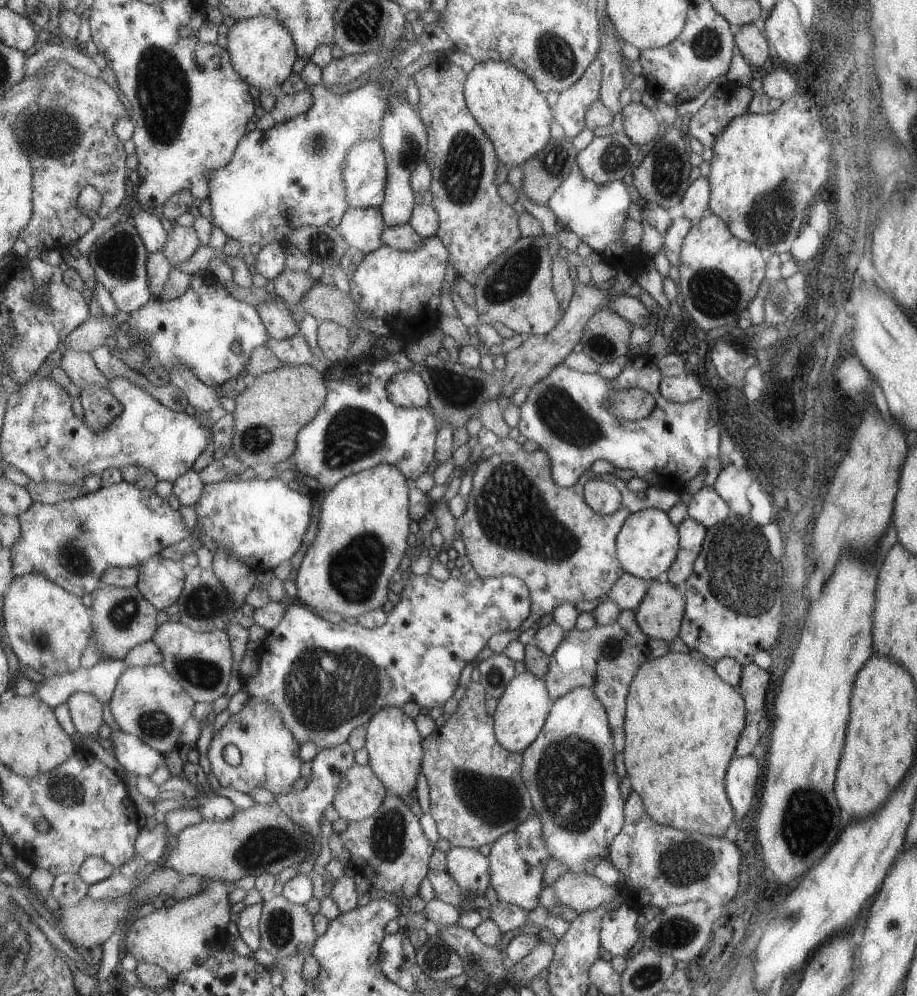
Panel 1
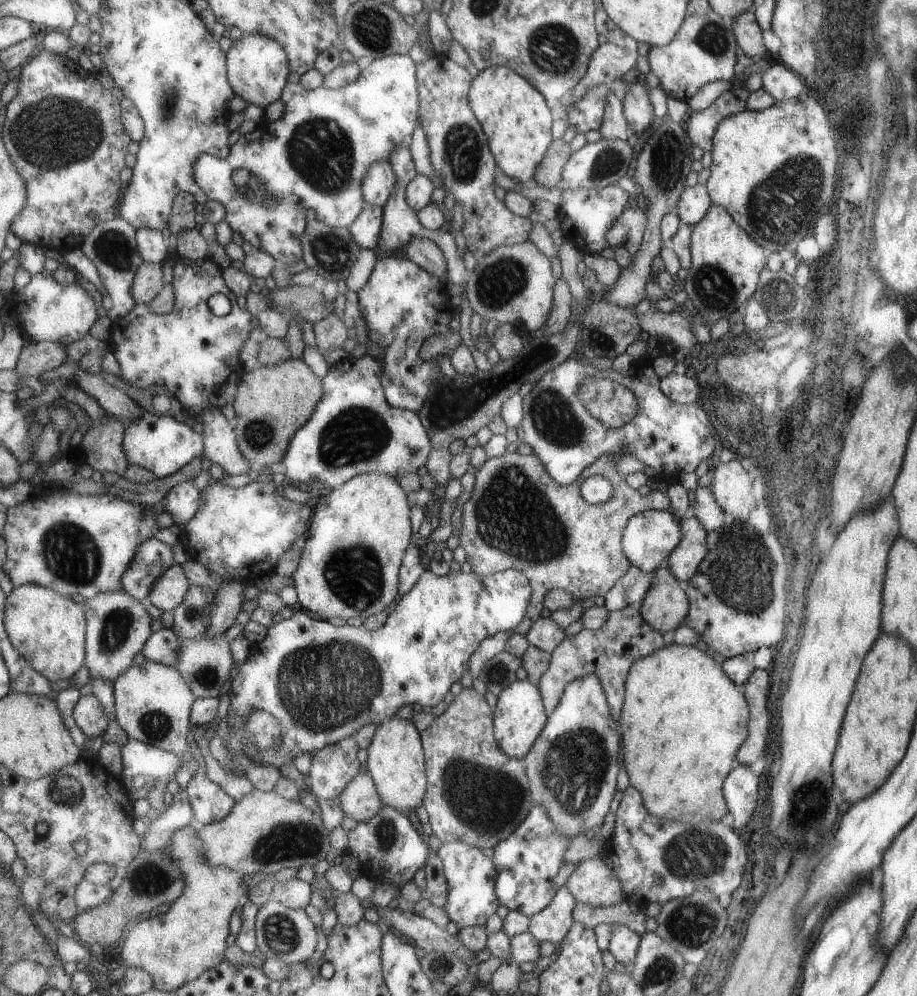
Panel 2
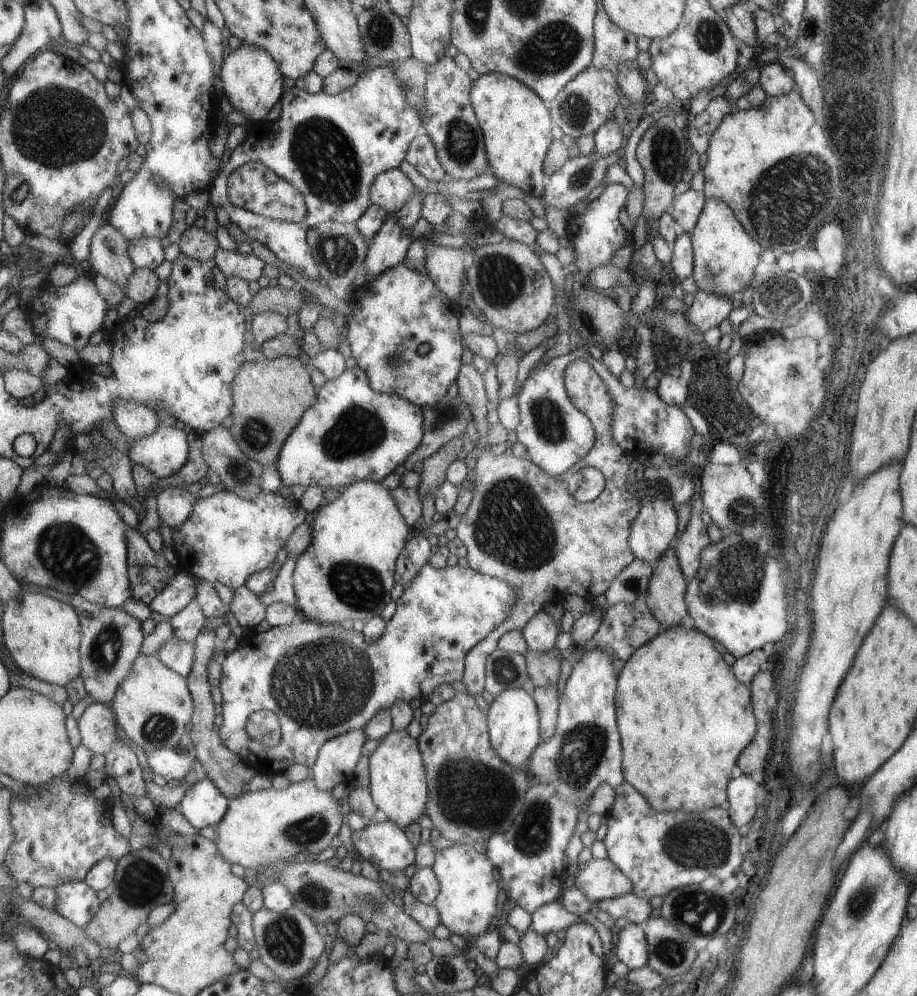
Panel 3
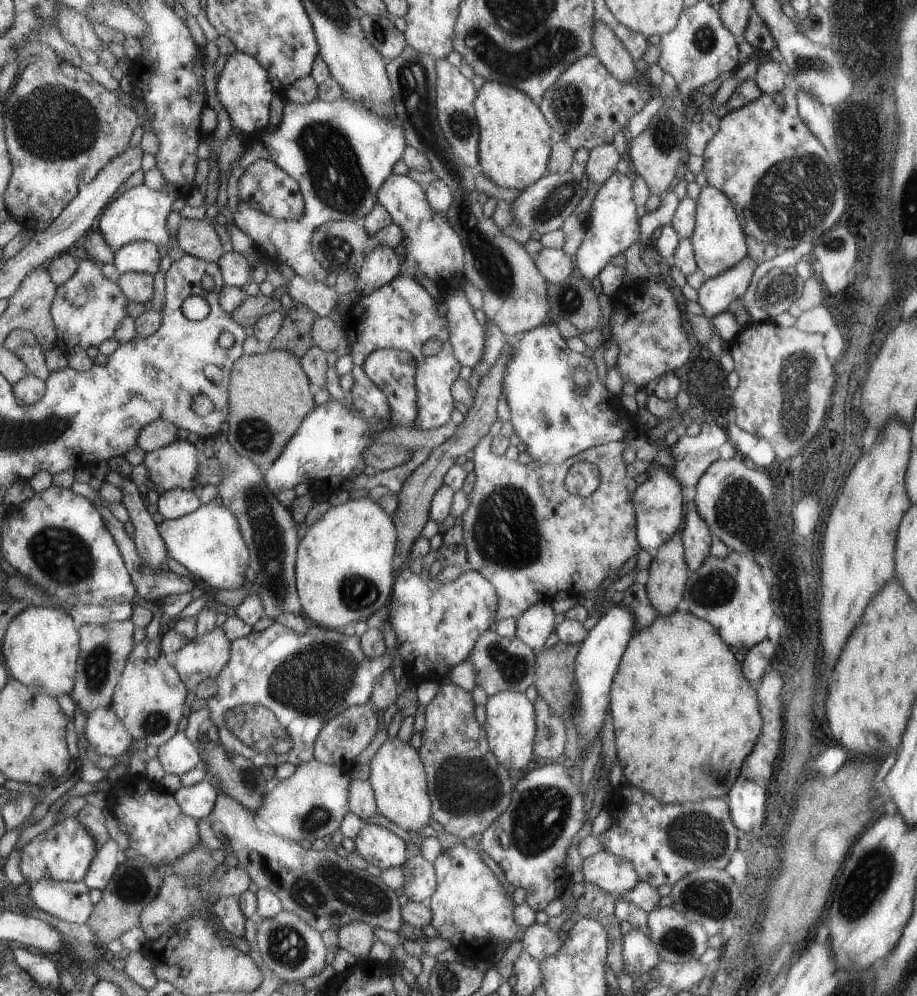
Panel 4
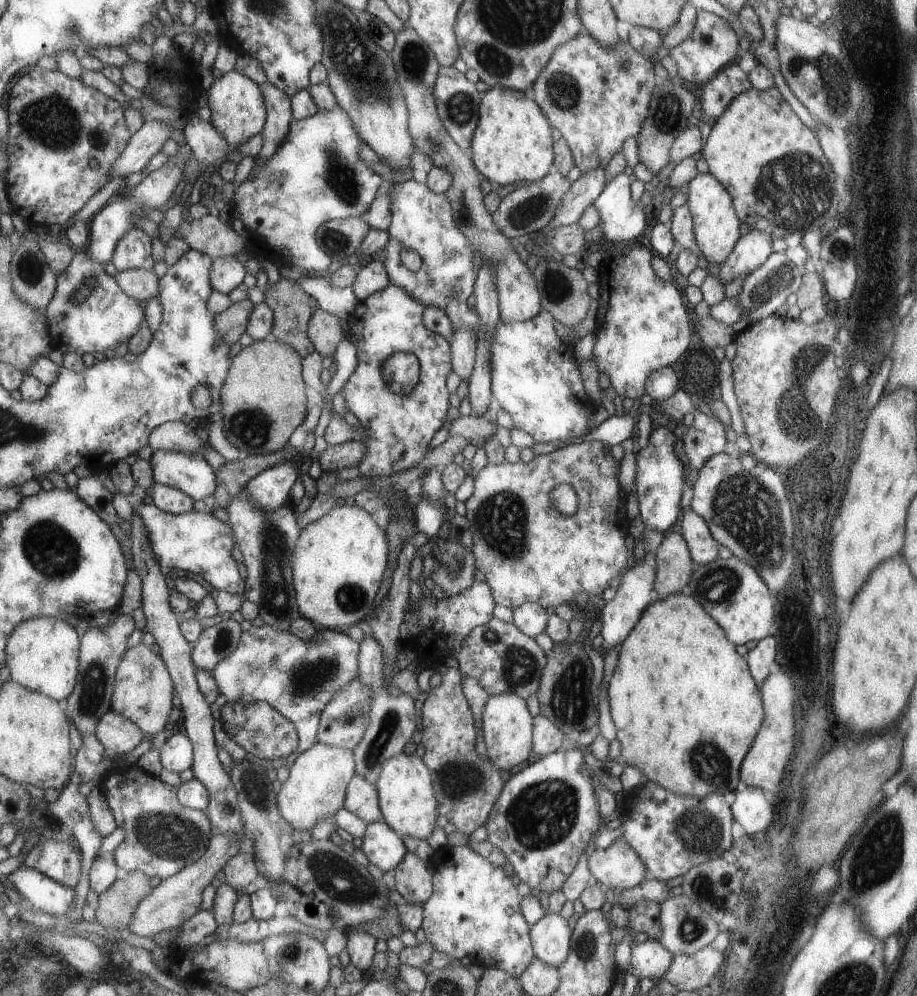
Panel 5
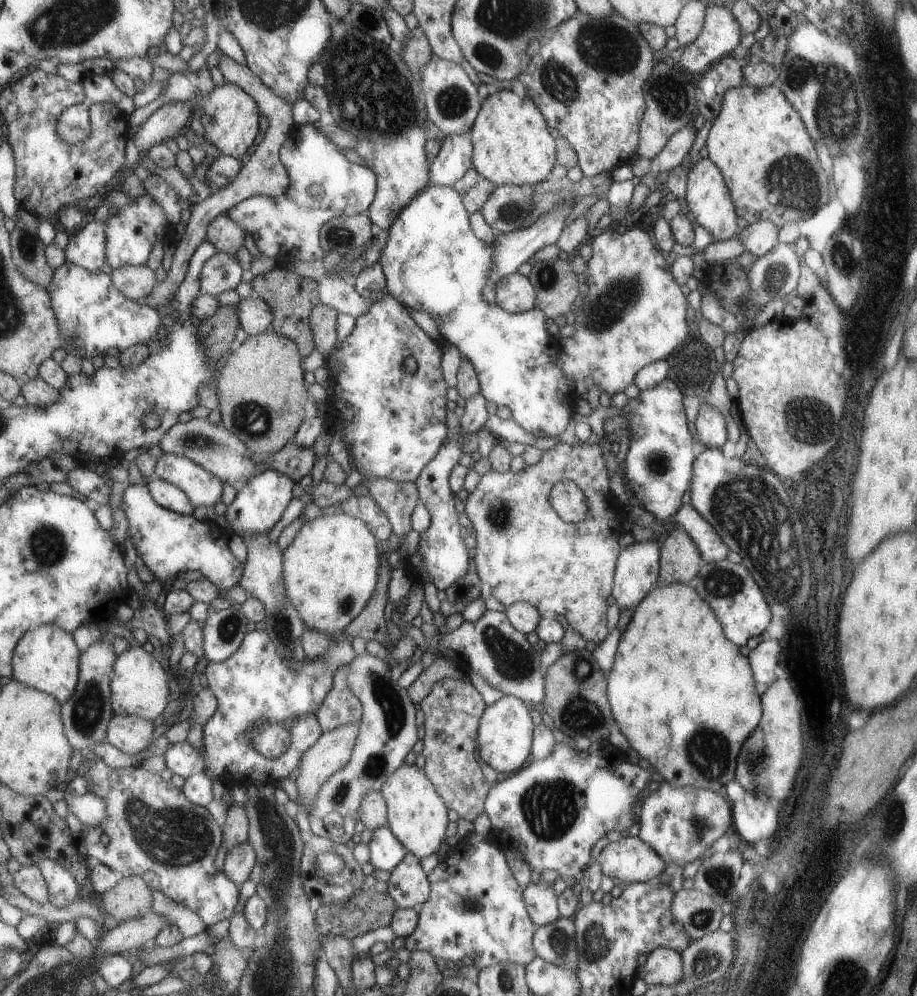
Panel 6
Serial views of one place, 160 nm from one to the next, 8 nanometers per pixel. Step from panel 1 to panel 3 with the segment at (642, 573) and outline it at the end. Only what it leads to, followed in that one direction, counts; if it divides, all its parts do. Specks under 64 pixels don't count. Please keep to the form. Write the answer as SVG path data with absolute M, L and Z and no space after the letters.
M662 497L641 499L641 508L628 534L628 545L636 558L654 563L676 536L677 514L672 501Z

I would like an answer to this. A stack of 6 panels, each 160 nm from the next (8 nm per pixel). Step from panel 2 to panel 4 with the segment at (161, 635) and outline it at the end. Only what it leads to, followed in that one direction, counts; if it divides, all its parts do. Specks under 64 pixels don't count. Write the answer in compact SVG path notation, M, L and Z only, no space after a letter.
M219 625L181 647L172 658L181 678L191 690L188 702L195 700L197 685L209 677L217 678L232 657L232 641Z

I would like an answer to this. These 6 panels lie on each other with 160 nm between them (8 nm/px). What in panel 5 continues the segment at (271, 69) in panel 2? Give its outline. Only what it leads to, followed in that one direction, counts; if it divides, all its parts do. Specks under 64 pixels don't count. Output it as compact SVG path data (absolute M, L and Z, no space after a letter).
M236 69L223 74L210 89L201 90L201 96L206 96L206 104L211 112L209 122L227 139L233 147L246 143L253 135L263 132L268 108L261 87L251 78L241 74Z

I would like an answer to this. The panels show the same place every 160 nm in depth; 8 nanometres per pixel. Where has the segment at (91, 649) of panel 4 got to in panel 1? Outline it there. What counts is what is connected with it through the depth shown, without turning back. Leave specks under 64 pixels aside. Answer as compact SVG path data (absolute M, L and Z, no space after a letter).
M99 586L91 593L91 596L93 601L90 608L94 628L92 634L104 654L109 657L108 660L103 661L125 659L130 650L141 643L150 641L156 635L160 610L145 598L139 586L133 588Z

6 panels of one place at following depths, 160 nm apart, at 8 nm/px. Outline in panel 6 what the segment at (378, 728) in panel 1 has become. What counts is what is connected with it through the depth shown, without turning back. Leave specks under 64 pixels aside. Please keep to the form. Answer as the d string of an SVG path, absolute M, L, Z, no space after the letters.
M404 764L389 777L381 792L387 801L388 826L409 852L421 860L435 854L447 837L449 807L424 769L417 768L414 764Z

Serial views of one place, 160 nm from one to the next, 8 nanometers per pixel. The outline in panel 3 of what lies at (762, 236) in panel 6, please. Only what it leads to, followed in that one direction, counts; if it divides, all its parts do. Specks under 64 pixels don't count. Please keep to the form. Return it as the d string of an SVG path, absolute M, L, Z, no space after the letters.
M697 291L689 309L684 313L694 329L717 327L731 312L731 299L725 295Z

